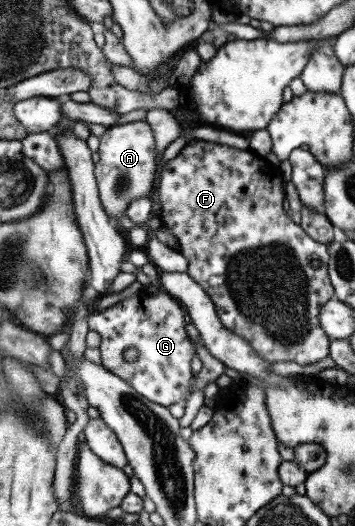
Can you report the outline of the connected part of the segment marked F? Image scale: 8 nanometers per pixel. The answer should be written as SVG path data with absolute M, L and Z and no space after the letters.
M188 139L158 174L160 223L177 238L178 252L187 260L186 274L209 295L223 327L245 340L268 363L295 361L307 366L327 358L330 340L321 331L317 314L334 295L327 275L328 253L326 244L311 239L283 211L287 171L252 151Z

